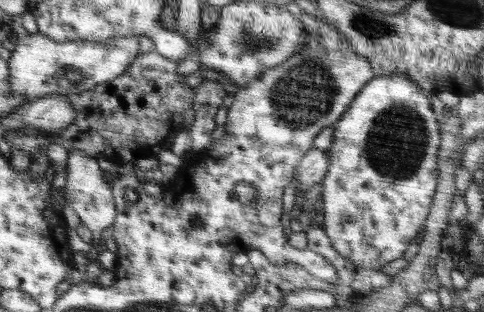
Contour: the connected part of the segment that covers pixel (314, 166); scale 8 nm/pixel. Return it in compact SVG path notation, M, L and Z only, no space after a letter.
M310 148L303 156L295 172L294 183L298 194L303 195L316 183L321 183L330 166L328 154L321 149Z

